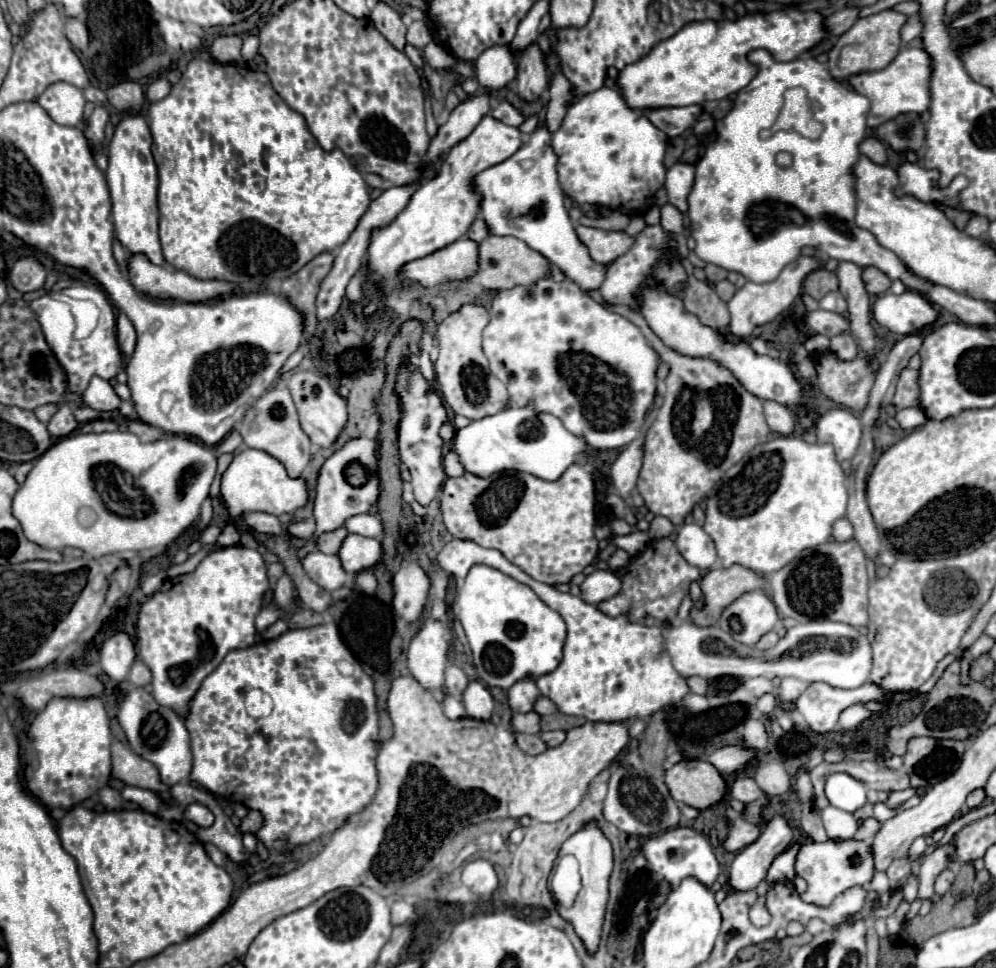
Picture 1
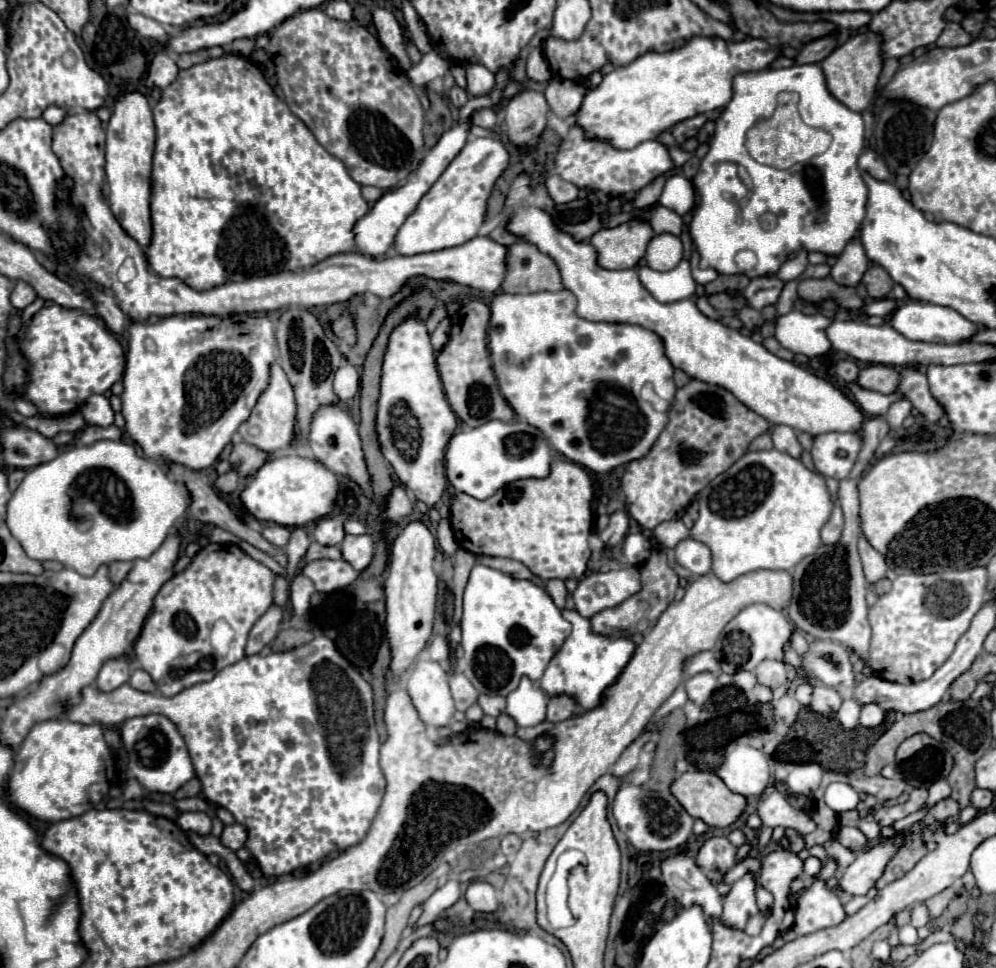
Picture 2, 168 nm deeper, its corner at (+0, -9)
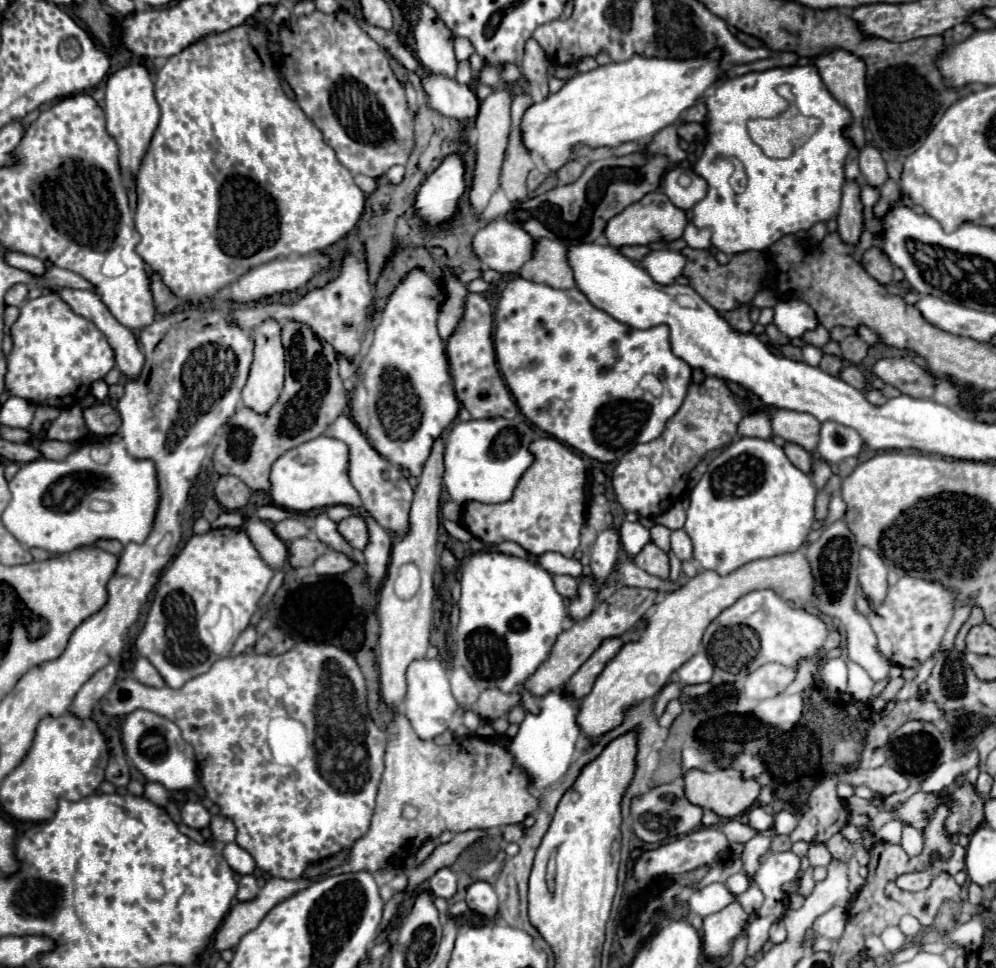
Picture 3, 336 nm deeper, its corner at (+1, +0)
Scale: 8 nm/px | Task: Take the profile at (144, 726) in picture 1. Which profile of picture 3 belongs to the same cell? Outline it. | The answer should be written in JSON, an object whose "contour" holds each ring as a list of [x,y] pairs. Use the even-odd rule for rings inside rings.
{"contour":[[[134,710],[128,714],[122,724],[122,744],[134,768],[148,782],[158,782],[166,790],[182,790],[198,780],[192,744],[182,738],[182,732],[174,722],[168,722],[162,716],[146,710]]]}

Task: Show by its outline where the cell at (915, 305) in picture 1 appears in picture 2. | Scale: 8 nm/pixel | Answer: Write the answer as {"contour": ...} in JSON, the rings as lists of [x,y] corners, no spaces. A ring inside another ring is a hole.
{"contour":[[[905,301],[903,305],[899,305],[891,315],[891,327],[911,341],[931,341],[931,343],[949,343],[949,345],[967,341],[979,333],[979,327],[969,319],[961,317],[955,309],[923,301]]]}

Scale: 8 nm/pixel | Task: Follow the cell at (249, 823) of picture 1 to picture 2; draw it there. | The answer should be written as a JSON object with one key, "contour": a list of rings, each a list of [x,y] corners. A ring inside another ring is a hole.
{"contour":[[[239,823],[225,825],[225,829],[223,829],[221,837],[219,837],[219,841],[221,841],[227,849],[233,849],[233,851],[241,849],[243,843],[245,843],[245,839],[247,839],[247,831],[245,831],[245,827],[239,825]]]}

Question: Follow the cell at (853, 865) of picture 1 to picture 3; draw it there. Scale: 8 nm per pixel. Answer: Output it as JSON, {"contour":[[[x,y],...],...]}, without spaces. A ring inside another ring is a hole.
{"contour":[[[832,908],[832,910],[828,910],[826,914],[818,916],[818,918],[814,920],[812,930],[814,930],[822,940],[826,940],[826,942],[816,944],[816,948],[812,948],[812,950],[814,950],[814,952],[818,952],[818,950],[830,952],[830,950],[832,950],[832,944],[834,944],[834,942],[830,942],[830,940],[836,940],[836,942],[838,942],[838,938],[842,936],[844,926],[846,926],[846,908]]]}

